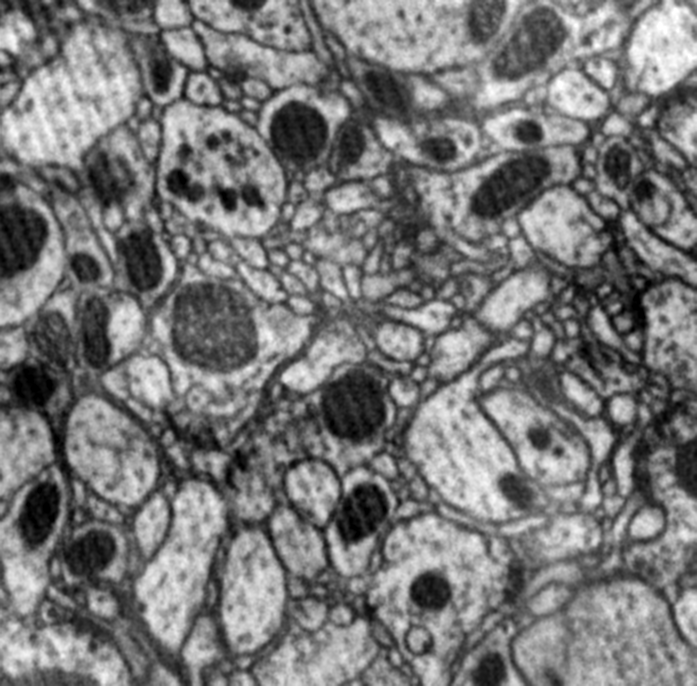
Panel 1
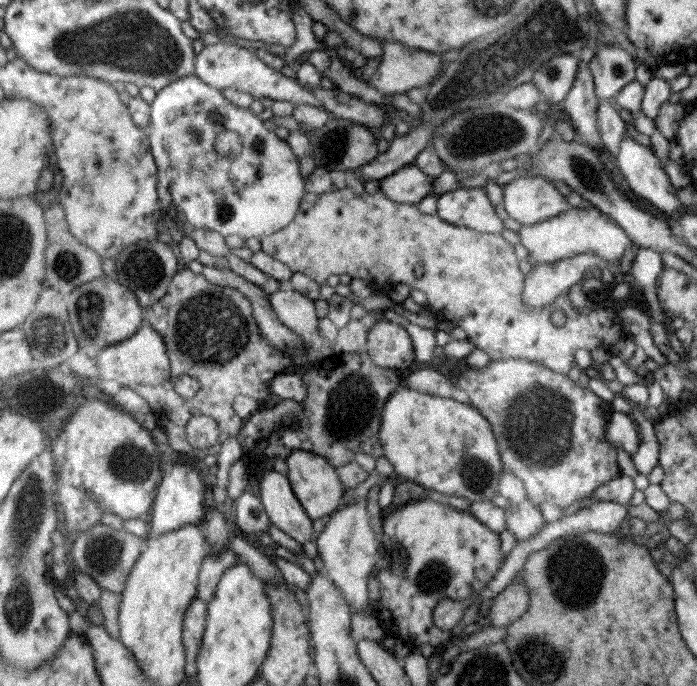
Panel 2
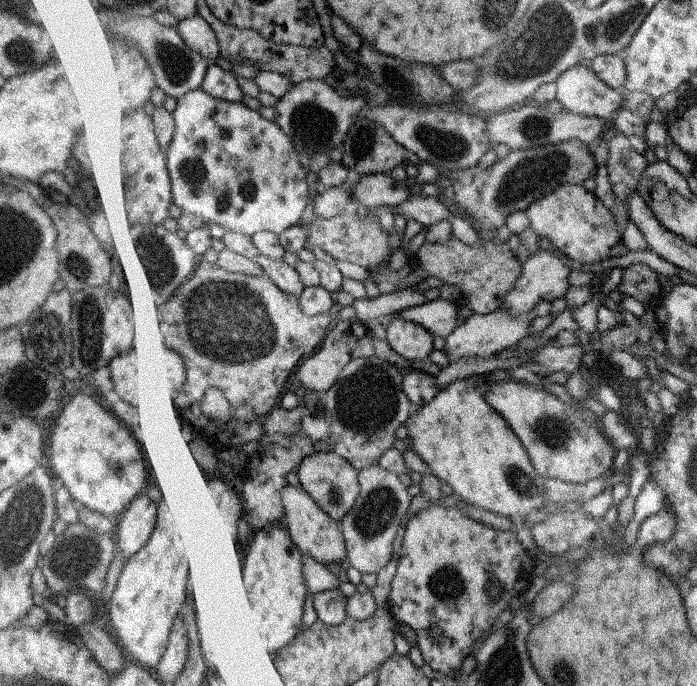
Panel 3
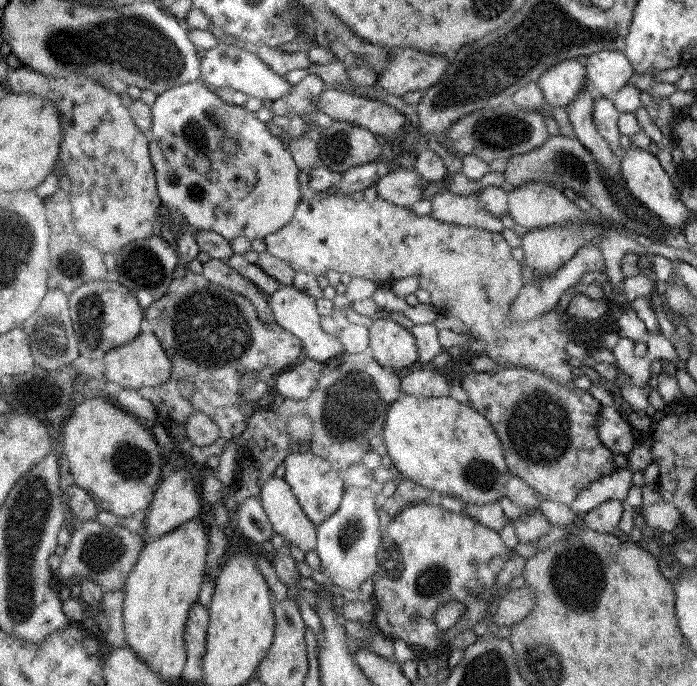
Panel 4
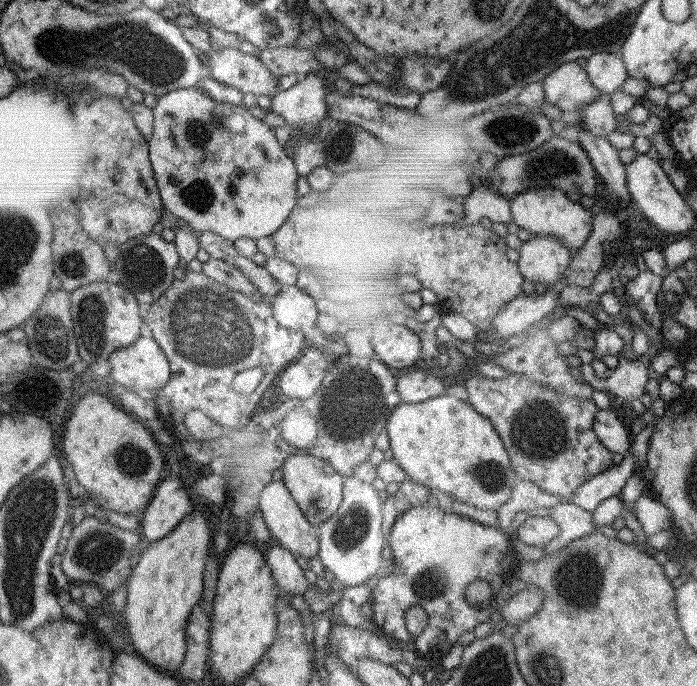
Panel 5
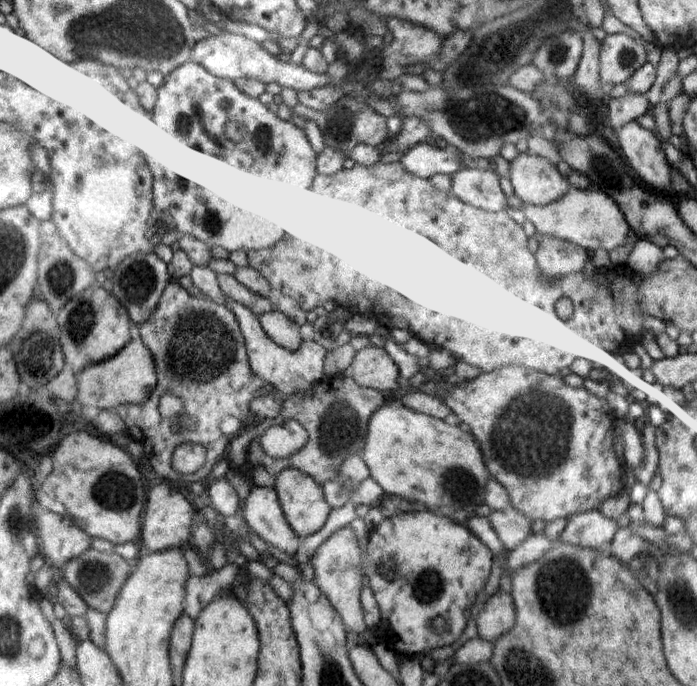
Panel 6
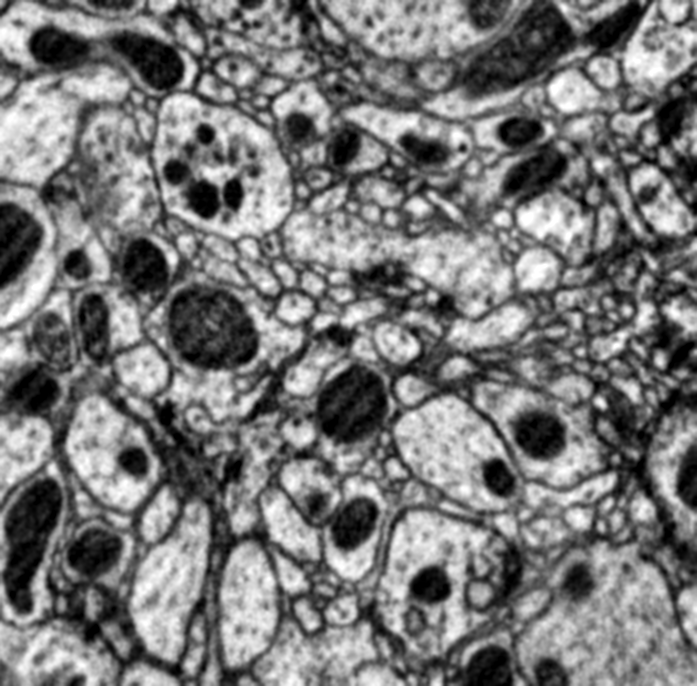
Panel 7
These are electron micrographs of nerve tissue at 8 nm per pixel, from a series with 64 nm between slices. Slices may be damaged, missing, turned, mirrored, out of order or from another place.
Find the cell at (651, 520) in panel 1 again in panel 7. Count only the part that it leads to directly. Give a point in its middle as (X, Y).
(611, 642)

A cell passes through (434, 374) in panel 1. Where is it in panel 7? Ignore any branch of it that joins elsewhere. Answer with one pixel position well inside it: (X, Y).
(503, 327)

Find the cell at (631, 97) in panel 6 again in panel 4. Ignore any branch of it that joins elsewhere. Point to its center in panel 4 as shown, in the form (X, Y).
(606, 118)

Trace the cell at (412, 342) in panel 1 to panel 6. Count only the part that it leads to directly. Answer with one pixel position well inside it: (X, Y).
(373, 367)

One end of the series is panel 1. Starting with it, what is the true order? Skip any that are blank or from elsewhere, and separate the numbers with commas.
1, 3, 7, 5, 4, 2, 6

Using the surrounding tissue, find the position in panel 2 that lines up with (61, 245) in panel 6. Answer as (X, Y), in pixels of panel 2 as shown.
(65, 239)

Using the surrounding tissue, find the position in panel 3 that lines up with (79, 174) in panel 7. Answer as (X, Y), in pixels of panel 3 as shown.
(69, 177)

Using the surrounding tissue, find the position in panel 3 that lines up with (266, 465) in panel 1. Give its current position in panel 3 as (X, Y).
(285, 459)

